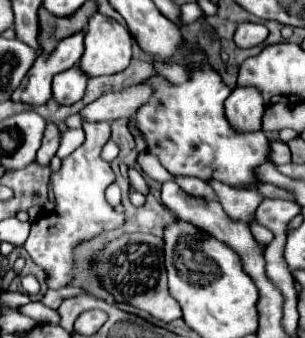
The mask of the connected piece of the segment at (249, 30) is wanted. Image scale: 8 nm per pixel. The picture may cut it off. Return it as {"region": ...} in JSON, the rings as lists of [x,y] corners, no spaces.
{"region":[[[242,23],[234,33],[234,43],[242,49],[256,47],[264,43],[264,25],[262,23]]]}

